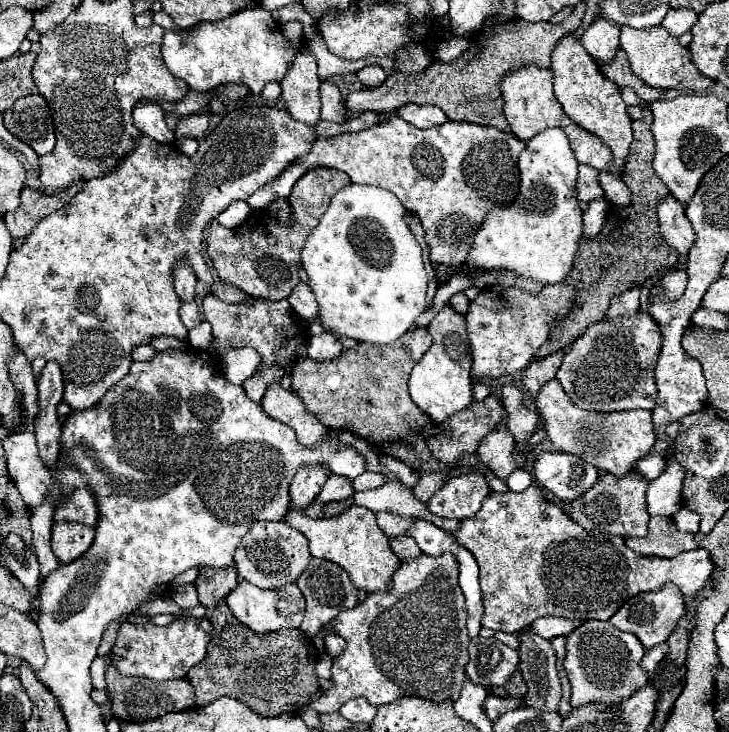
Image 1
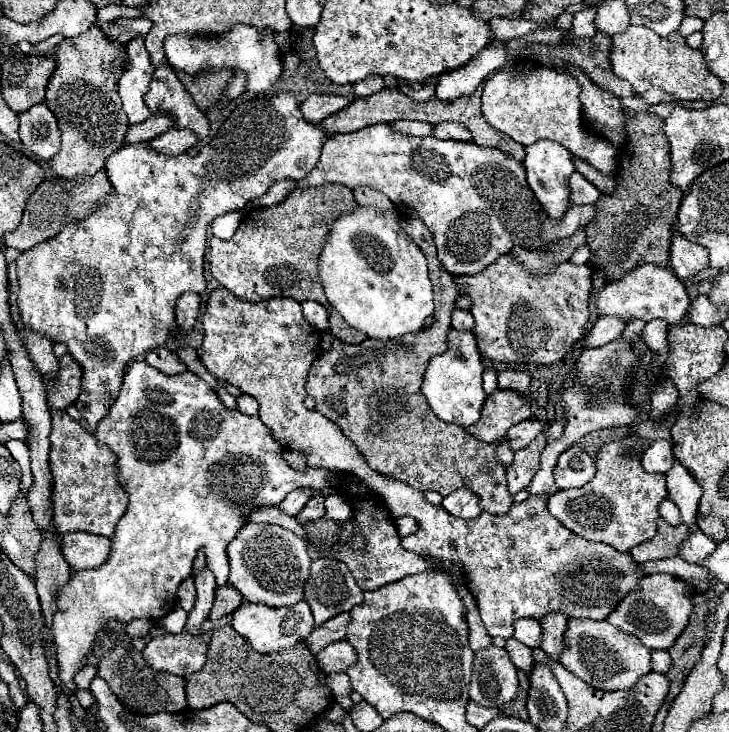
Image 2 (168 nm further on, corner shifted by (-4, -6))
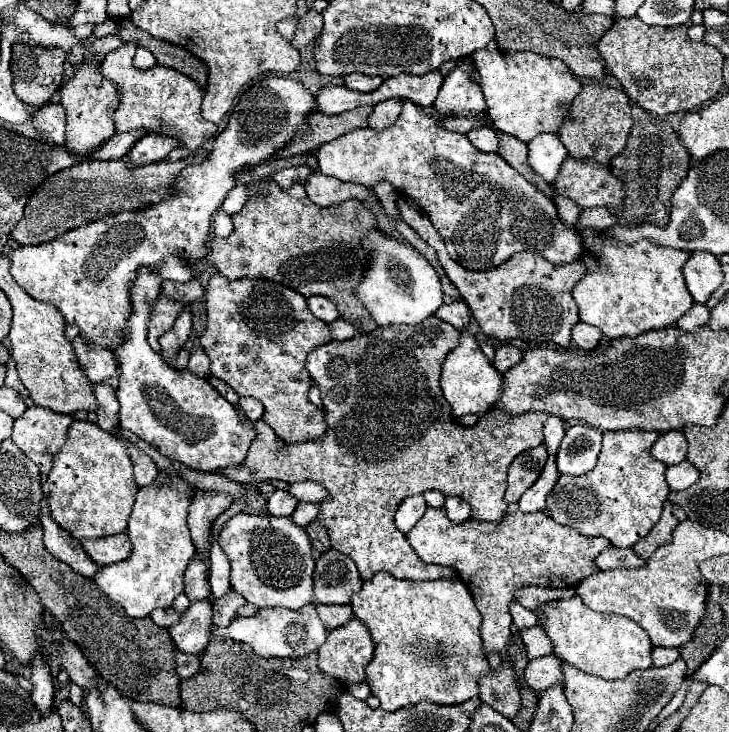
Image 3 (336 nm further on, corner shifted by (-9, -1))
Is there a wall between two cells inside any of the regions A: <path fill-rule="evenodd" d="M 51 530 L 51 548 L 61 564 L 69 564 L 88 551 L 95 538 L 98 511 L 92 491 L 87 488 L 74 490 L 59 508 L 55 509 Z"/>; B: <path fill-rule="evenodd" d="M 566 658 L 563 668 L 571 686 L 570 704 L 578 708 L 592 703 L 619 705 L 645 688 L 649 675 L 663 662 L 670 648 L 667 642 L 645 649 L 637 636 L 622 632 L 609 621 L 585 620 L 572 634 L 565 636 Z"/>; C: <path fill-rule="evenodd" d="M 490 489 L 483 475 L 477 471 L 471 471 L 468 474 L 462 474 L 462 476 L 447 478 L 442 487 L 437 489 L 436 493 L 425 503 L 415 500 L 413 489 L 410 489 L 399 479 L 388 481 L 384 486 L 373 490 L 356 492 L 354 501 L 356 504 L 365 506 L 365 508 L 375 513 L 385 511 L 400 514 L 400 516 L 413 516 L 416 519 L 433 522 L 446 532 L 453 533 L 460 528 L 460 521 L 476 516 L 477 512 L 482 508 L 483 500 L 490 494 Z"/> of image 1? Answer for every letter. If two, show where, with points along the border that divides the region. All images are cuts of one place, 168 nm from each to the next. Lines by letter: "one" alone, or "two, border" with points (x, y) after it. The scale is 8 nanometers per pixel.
A: two, border (55, 521), (79, 521), (94, 527)
B: two, border (646, 649), (639, 665), (649, 674)
C: two, border (425, 503), (426, 508), (434, 515), (442, 518), (454, 518), (459, 521)

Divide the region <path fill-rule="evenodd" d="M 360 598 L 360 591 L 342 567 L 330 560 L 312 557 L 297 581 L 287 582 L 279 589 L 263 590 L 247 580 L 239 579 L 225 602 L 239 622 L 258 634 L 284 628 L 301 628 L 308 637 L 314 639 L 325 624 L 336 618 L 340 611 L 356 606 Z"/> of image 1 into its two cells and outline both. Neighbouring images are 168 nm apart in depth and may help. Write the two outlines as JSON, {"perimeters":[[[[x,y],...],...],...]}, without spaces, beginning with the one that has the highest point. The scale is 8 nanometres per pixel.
{"perimeters":[[[[322,558],[310,559],[310,563],[298,578],[297,585],[302,591],[306,604],[300,628],[312,639],[325,624],[336,618],[340,611],[353,608],[361,598],[360,591],[352,584],[347,572],[338,564]]],[[[239,579],[236,588],[226,596],[225,602],[239,622],[258,634],[267,634],[284,628],[300,628],[306,606],[297,581],[287,582],[279,589],[263,590],[247,580]]]]}

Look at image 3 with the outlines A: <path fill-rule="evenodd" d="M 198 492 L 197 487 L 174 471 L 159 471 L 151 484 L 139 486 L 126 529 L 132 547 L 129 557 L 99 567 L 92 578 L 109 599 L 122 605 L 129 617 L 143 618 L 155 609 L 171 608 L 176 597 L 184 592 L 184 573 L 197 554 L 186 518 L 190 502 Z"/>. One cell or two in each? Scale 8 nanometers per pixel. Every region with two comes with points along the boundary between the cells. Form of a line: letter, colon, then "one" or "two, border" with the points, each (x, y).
A: one

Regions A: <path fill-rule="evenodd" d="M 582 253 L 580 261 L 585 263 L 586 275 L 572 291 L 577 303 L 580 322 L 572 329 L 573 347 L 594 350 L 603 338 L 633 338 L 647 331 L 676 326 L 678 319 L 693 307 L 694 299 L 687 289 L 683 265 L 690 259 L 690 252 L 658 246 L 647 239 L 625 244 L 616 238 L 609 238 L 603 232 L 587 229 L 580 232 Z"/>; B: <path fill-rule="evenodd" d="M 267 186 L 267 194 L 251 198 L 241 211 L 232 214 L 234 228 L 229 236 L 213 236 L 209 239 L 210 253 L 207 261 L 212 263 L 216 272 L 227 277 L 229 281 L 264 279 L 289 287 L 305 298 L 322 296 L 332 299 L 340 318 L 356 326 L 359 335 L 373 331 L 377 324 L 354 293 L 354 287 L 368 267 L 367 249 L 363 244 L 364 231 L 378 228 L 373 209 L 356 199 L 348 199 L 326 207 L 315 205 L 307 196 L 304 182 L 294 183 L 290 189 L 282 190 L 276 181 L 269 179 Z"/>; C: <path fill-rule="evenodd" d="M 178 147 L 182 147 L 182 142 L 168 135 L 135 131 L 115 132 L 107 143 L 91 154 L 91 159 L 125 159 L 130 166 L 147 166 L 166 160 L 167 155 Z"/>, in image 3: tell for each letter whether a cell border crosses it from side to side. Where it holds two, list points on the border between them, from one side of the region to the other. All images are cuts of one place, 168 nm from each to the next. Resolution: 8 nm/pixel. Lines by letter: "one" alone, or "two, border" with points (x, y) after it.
A: two, border (580, 322), (584, 321), (593, 324), (604, 336)
B: one
C: two, border (144, 133), (125, 154), (125, 158)

